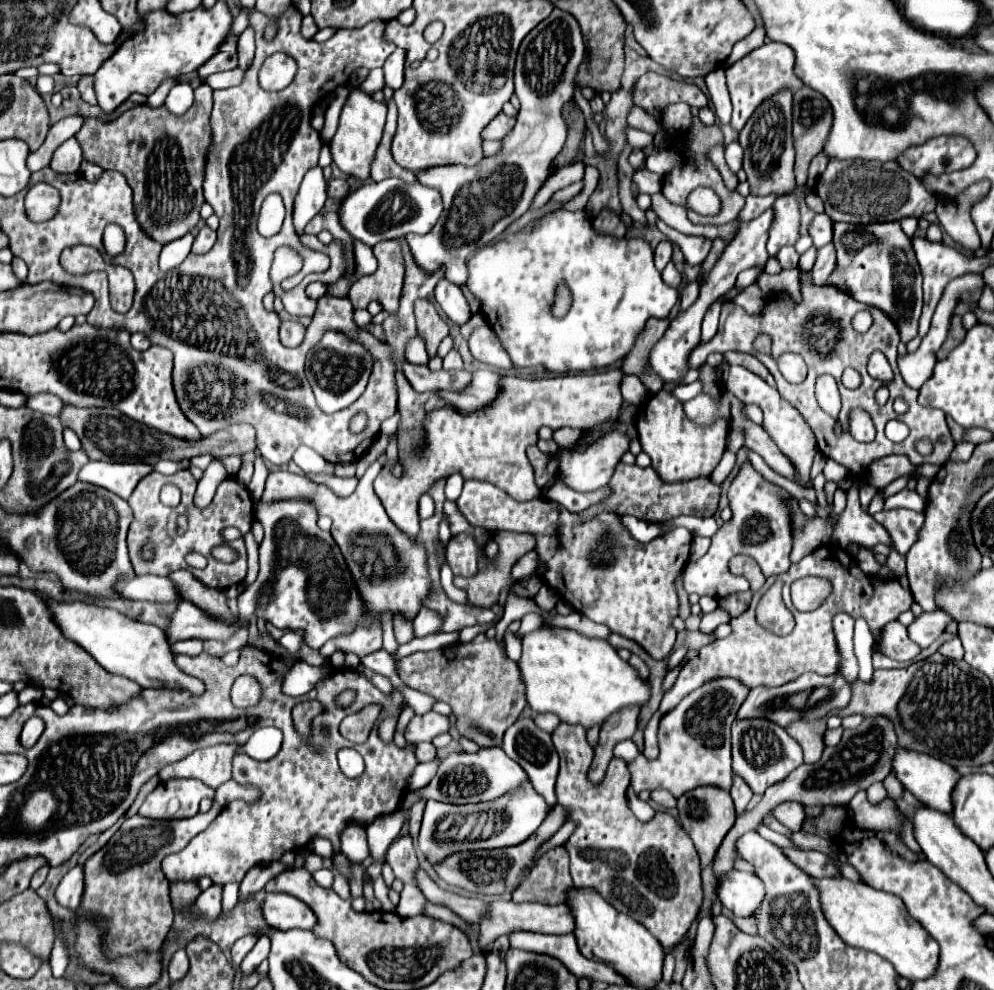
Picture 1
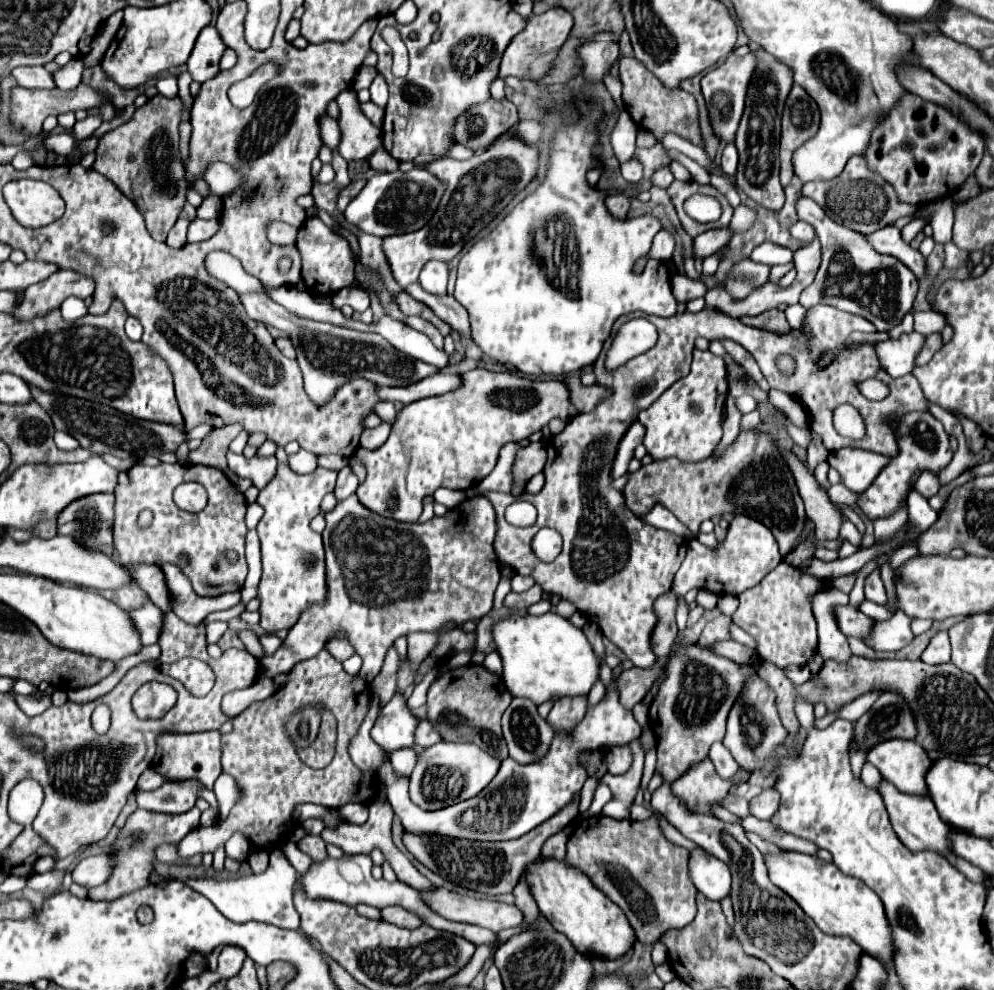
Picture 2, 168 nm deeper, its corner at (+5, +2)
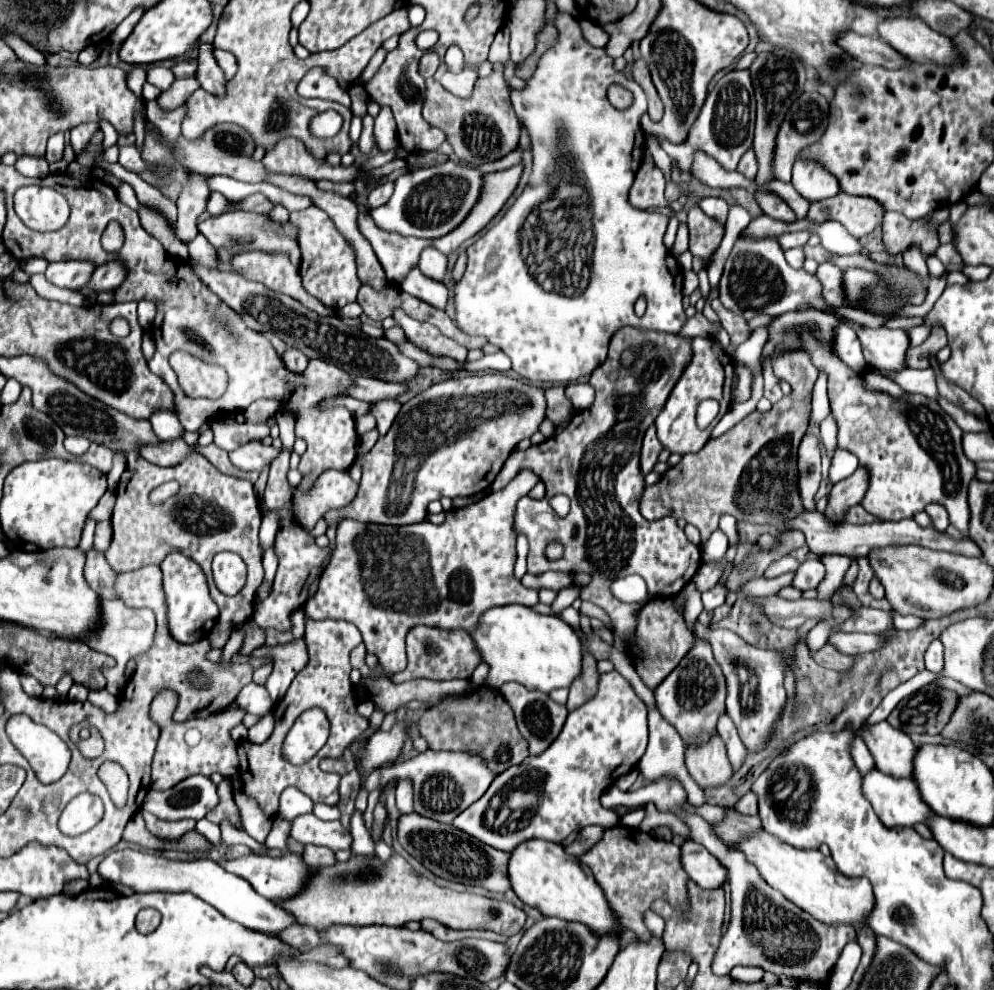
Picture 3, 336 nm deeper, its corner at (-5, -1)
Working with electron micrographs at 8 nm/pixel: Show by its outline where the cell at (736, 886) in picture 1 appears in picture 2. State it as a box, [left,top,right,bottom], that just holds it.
[691,848,733,902]

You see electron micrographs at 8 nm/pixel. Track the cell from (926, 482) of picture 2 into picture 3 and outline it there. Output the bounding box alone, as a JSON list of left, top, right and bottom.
[925,505,949,531]

